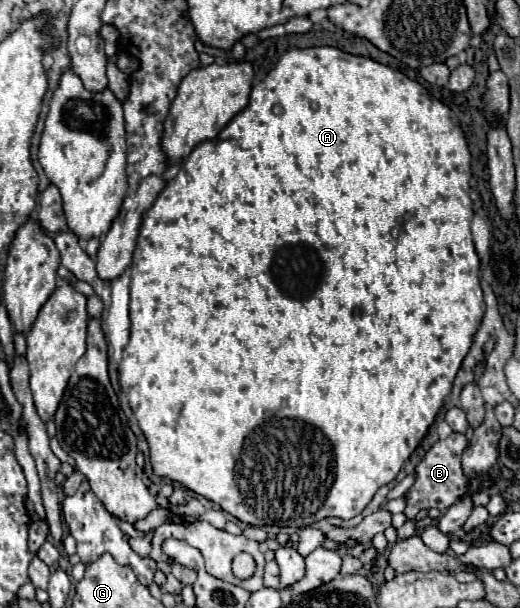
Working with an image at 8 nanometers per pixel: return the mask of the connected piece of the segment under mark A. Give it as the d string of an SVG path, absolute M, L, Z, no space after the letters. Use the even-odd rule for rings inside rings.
M308 47L308 49L290 49L286 51L276 67L266 75L264 81L260 81L252 93L250 93L250 103L244 111L240 111L228 125L222 129L222 133L214 141L204 141L200 143L188 157L182 161L180 173L168 181L166 189L158 195L154 205L146 211L138 235L138 245L134 251L134 261L130 265L130 341L124 347L124 357L122 357L122 375L120 375L120 385L128 395L130 407L134 411L134 417L138 419L138 425L142 433L146 435L146 441L150 445L150 463L154 473L160 477L168 477L172 481L182 483L184 487L192 489L194 493L210 499L212 503L220 505L226 513L234 515L236 519L254 525L254 527L264 527L264 525L276 525L276 527L308 527L324 517L342 517L342 519L352 519L362 513L362 509L372 501L374 493L382 487L388 485L390 481L396 479L400 473L402 465L406 459L412 455L412 451L418 447L422 437L426 435L428 427L434 423L434 417L438 409L442 407L444 397L450 393L454 377L460 369L462 359L466 357L472 337L476 329L480 327L480 321L486 311L486 303L482 297L480 289L480 259L476 255L474 243L472 243L472 233L470 233L470 223L472 223L472 201L468 197L470 191L470 151L468 143L464 139L464 131L460 127L460 121L452 113L450 107L446 107L442 101L430 97L424 85L418 81L408 79L404 73L382 65L374 59L368 57L358 57L358 55L346 55L336 47ZM354 309L362 311L362 317L354 317Z

